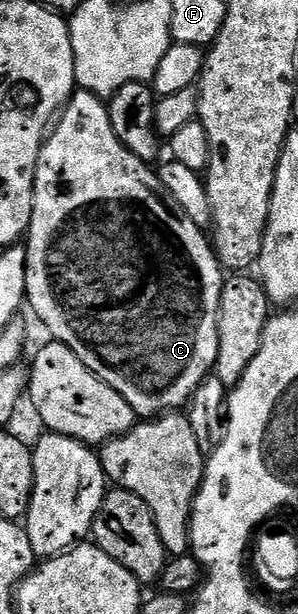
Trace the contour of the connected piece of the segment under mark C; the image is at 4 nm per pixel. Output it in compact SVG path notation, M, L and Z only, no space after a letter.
M78 89L56 119L37 161L33 181L33 215L27 231L28 282L25 289L28 305L33 305L38 320L53 333L52 337L71 348L71 352L75 352L75 356L79 356L79 360L83 360L83 364L87 364L87 368L91 368L91 372L99 376L99 380L115 388L115 392L119 392L119 396L123 396L123 400L131 404L133 411L145 420L166 412L180 411L211 374L219 352L219 300L223 281L223 267L217 261L217 251L206 231L197 226L195 220L187 216L187 212L183 212L181 205L161 183L160 177L149 170L152 170L150 163L139 160L122 144L119 136L115 136L108 105L91 91Z

